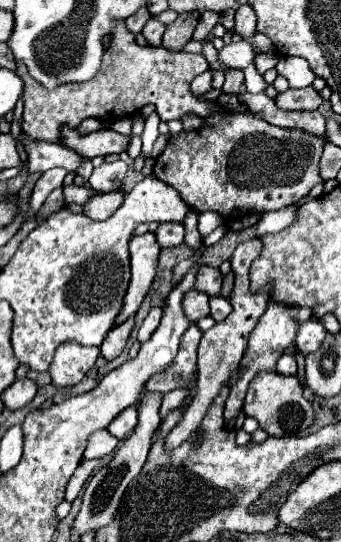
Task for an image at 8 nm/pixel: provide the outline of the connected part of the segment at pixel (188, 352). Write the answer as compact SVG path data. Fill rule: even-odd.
M190 325L182 335L176 359L160 375L152 375L152 379L148 379L148 383L144 385L144 391L170 393L172 389L194 389L194 377L198 373L196 349L200 343L200 335L202 331L196 325Z

